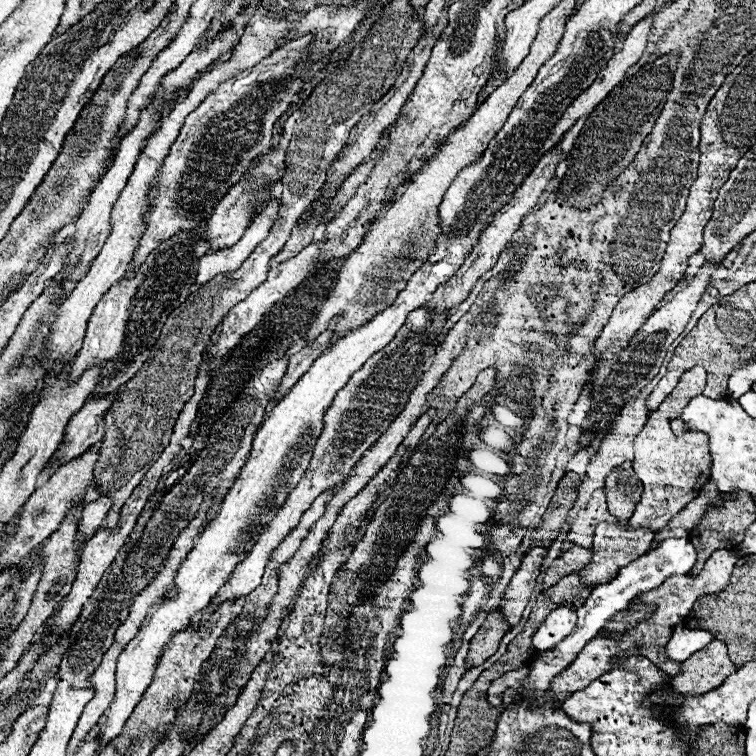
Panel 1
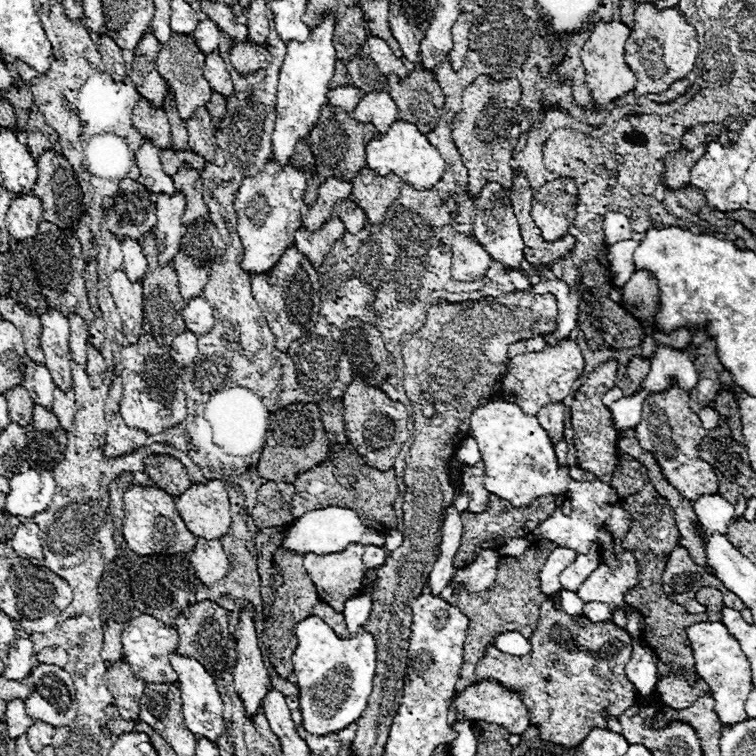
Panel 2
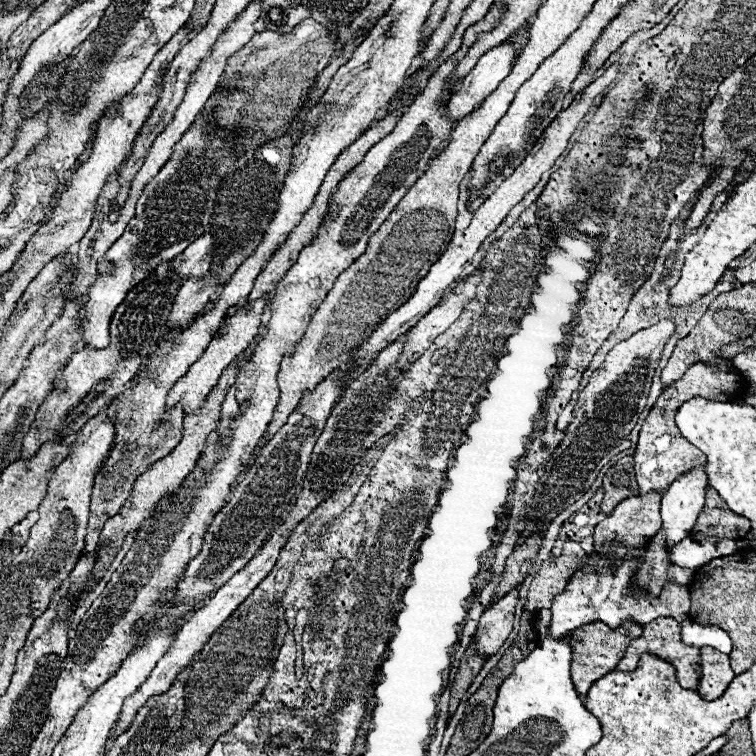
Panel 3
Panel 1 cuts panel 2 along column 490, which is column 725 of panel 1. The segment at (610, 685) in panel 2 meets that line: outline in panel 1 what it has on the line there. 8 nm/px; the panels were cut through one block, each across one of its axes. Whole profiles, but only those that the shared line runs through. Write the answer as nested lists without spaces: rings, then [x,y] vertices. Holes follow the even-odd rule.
[[[712,640],[706,648],[698,650],[686,662],[682,662],[682,672],[672,678],[672,688],[678,690],[680,694],[704,694],[704,692],[718,688],[734,670],[736,666],[728,658],[726,644],[720,640]]]

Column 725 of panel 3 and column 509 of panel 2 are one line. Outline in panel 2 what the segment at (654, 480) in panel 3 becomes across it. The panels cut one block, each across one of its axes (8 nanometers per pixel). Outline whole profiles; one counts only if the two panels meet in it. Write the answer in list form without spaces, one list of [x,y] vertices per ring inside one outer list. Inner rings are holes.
[[[560,340],[558,346],[546,346],[542,352],[528,352],[514,356],[508,362],[508,374],[502,380],[502,400],[514,400],[524,412],[538,412],[546,404],[562,402],[570,392],[574,380],[584,370],[584,358],[576,342]]]

